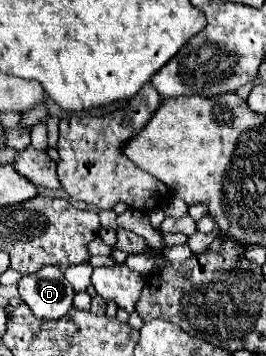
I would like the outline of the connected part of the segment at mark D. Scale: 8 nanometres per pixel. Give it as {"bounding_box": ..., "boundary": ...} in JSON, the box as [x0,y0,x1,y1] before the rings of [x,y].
{"bounding_box":[18,267,74,319],"boundary":[[[42,267],[38,273],[22,277],[18,291],[36,319],[60,319],[72,309],[74,289],[56,267]]]}

